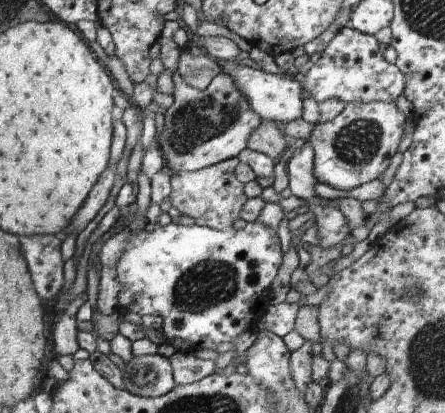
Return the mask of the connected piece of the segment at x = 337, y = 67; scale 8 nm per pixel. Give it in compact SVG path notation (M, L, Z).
M346 26L332 41L329 41L322 57L318 59L312 68L300 80L292 72L293 79L299 83L303 97L308 93L318 104L332 100L333 98L342 101L344 104L350 103L369 103L369 102L395 102L396 98L404 93L405 79L404 74L396 65L390 65L383 55L383 46L377 41L375 36L362 34L353 28Z

